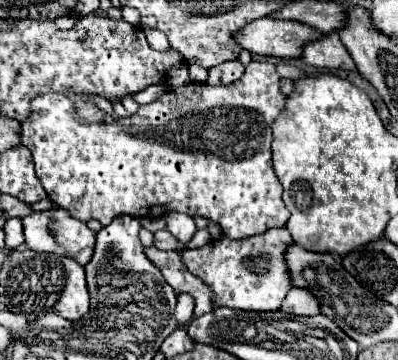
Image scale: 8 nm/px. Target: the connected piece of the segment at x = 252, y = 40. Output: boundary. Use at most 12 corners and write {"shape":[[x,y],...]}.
{"shape":[[262,17],[234,41],[250,53],[298,57],[320,37],[302,23]]}

